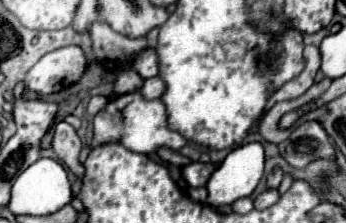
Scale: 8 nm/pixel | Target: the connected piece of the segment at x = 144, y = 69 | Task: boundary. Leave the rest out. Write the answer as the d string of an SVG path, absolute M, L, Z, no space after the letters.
M153 48L143 50L141 54L135 56L133 68L143 76L143 78L155 78L159 74L159 62L157 62L157 54Z

